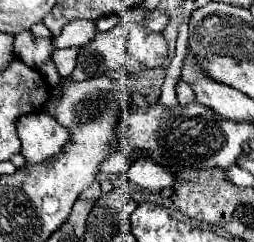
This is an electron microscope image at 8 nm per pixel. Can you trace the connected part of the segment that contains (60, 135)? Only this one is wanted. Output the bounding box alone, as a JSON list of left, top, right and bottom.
[16,110,68,164]

